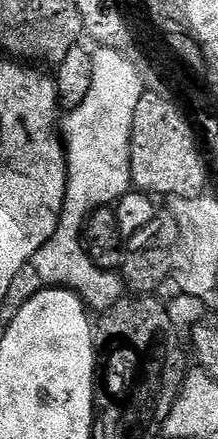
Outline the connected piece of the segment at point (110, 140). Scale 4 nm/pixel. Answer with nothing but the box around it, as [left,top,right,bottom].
[32,48,146,313]

